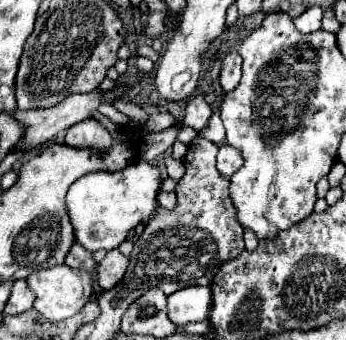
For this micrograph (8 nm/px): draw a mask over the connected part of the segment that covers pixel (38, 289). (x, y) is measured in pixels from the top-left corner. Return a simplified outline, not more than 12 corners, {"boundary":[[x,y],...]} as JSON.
{"boundary":[[66,264],[26,278],[34,310],[50,322],[92,298],[92,278]]}

